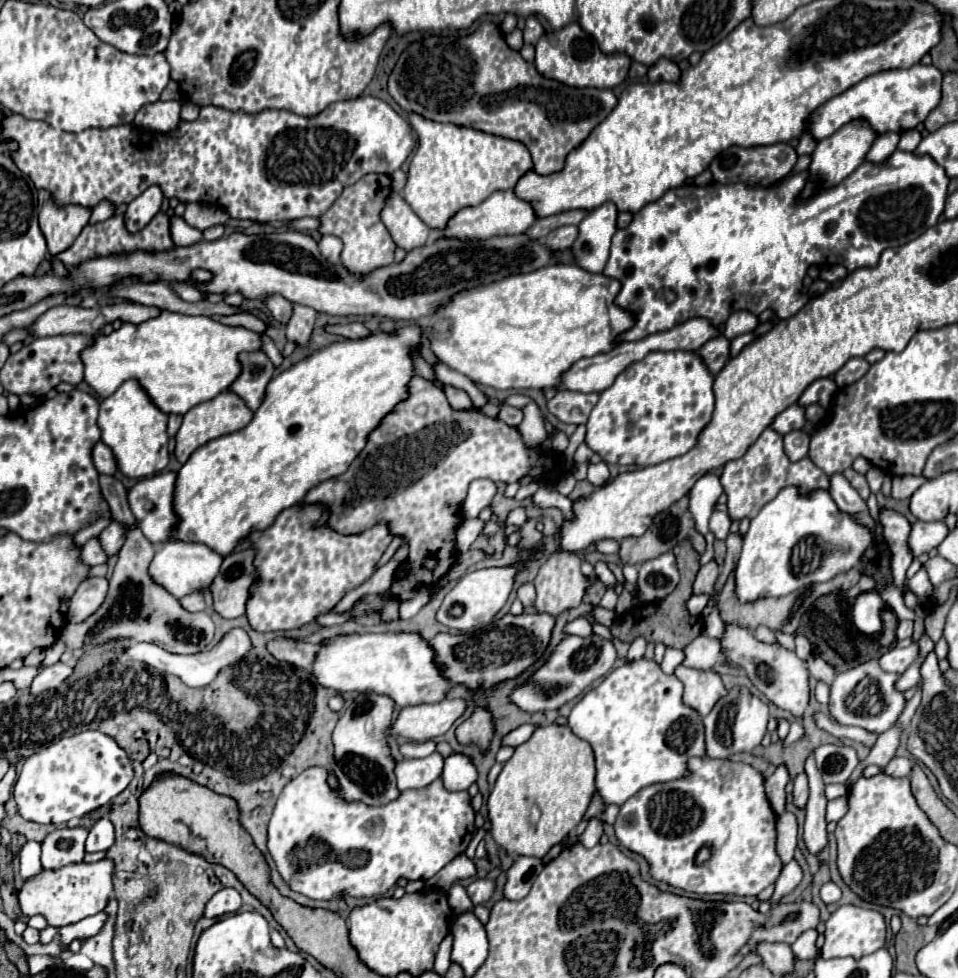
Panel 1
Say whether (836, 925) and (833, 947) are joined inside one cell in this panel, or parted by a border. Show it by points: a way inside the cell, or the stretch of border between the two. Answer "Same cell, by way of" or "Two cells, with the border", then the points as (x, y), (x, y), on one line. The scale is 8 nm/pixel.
Same cell, by way of (846, 936)

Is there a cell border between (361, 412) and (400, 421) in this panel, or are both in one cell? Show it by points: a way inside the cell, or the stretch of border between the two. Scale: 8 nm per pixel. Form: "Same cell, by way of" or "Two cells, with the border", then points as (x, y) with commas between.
Two cells, with the border (371, 435), (373, 432), (376, 432), (376, 429), (379, 429), (379, 426), (383, 424), (383, 420), (387, 416), (391, 416), (399, 404), (404, 402)

